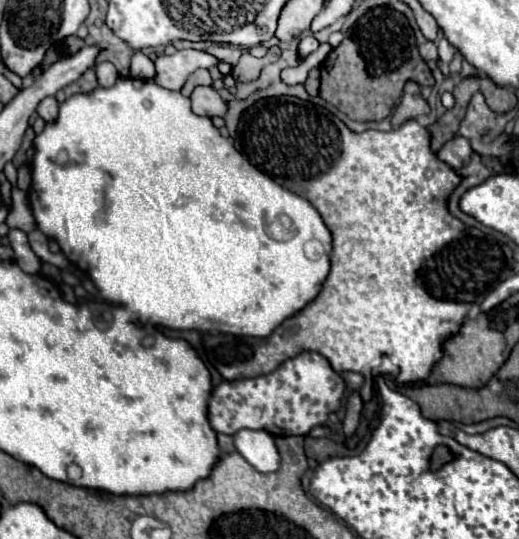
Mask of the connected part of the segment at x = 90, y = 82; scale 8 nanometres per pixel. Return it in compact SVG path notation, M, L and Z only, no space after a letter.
M88 69L78 81L70 83L66 89L60 89L60 91L56 93L56 99L62 103L62 101L68 99L70 95L74 95L74 93L90 93L94 87L98 87L96 73L94 73L94 69Z

